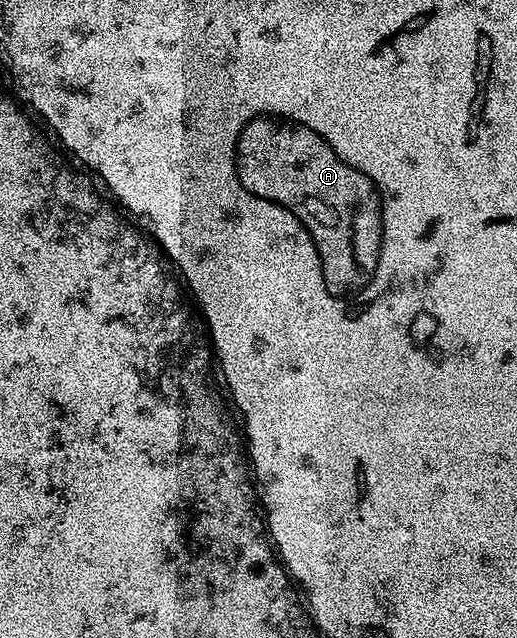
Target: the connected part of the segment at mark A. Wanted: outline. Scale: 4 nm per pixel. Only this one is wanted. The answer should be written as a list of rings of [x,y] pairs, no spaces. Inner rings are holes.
[[[276,116],[251,118],[238,136],[236,156],[237,159],[242,160],[243,165],[245,162],[248,166],[272,166],[280,158],[280,170],[269,172],[268,183],[265,184],[263,193],[277,206],[287,208],[308,229],[309,236],[312,237],[318,248],[326,288],[332,297],[332,310],[352,310],[352,306],[360,306],[360,302],[364,302],[364,294],[368,294],[368,286],[372,286],[372,282],[376,282],[376,274],[380,274],[380,262],[384,262],[384,242],[388,242],[388,214],[384,214],[384,190],[380,190],[380,182],[376,182],[376,178],[372,178],[372,174],[368,174],[368,170],[360,170],[360,166],[356,166],[356,158],[344,158],[344,154],[340,154],[340,150],[336,150],[336,142],[328,142],[328,139],[318,136],[318,132],[306,128],[300,122],[281,120]]]

